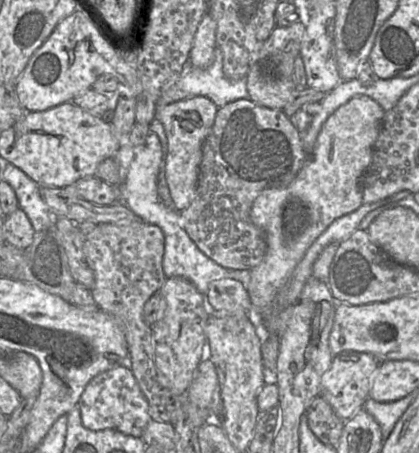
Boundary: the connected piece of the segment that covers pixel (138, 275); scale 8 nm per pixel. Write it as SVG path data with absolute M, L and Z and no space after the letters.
M137 219L131 224L101 223L84 233L84 254L94 271L95 283L90 290L97 306L110 314L121 326L128 344L128 367L132 371L143 395L148 402L148 412L152 420L174 424L179 417L180 396L163 386L158 379L155 366L153 335L150 325L143 319L146 301L164 284L166 277L162 268L164 254L164 235L153 224Z

